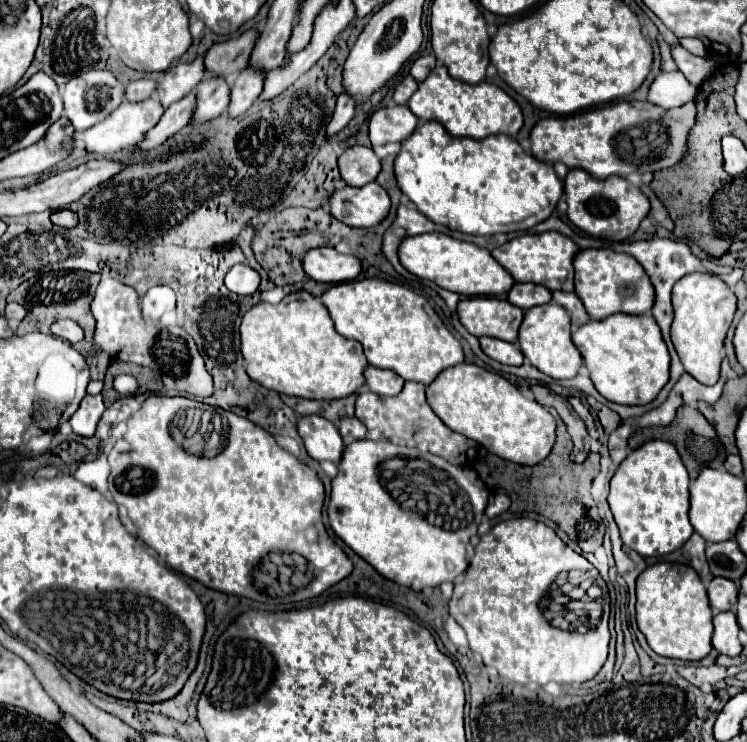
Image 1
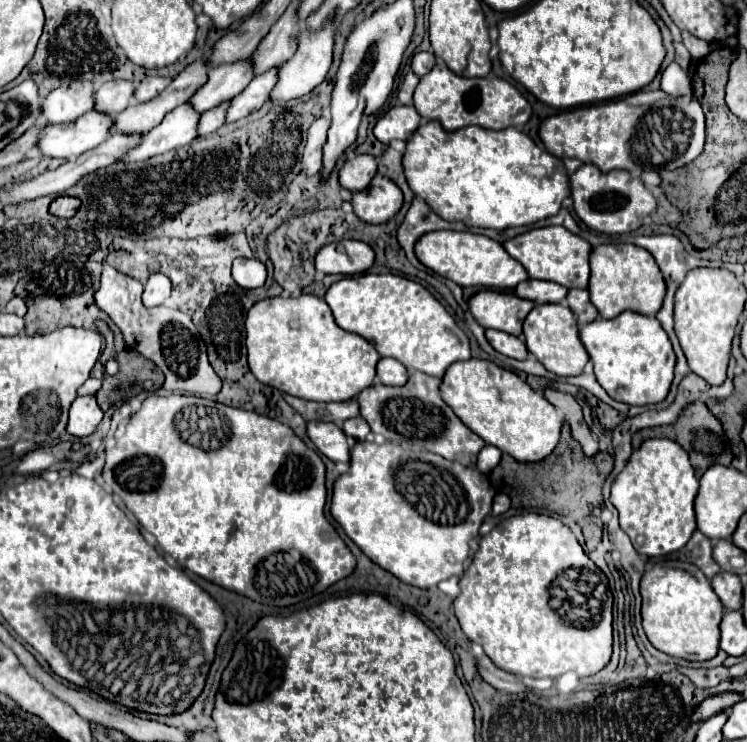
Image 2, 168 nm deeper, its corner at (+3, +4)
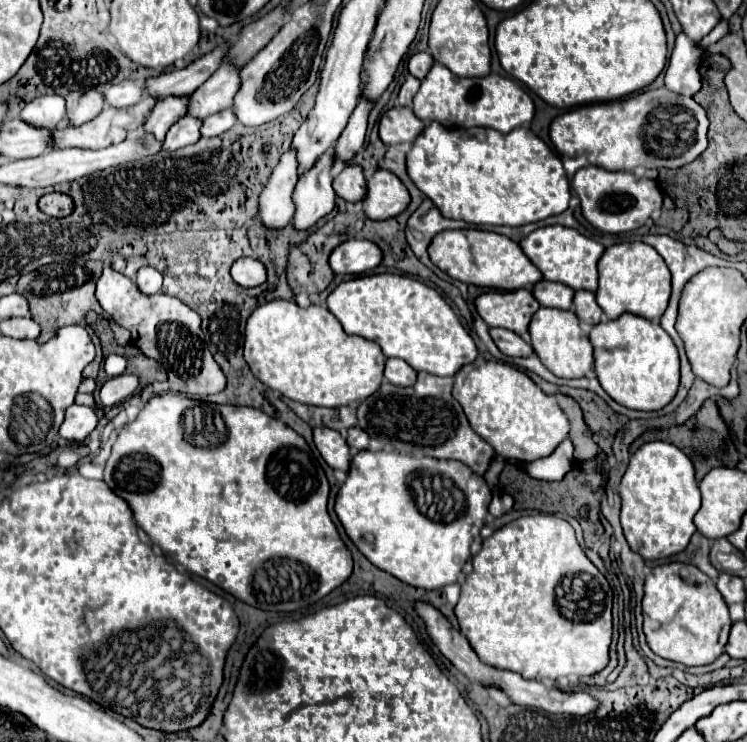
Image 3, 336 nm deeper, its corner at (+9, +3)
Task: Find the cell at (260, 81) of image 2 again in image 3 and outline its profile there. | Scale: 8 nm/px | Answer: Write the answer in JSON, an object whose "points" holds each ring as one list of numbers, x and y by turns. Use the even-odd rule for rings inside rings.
{"points":[[224,109,220,113,214,113,210,117,206,117,202,121,202,137,216,137,224,131,228,131,232,125,236,123,236,117,234,117,234,111,232,109]]}

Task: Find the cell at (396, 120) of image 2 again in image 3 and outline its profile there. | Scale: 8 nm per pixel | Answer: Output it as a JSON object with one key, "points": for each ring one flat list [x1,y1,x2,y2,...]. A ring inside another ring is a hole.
{"points":[[410,107,388,109,380,119,380,139,386,145,414,141,424,129,424,121]]}

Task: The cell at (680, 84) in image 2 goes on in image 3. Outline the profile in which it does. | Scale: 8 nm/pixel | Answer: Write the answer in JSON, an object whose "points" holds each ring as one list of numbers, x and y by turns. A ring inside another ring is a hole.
{"points":[[722,21,714,27,702,41,694,41,680,33,676,37,676,47,672,51,668,69,666,69,666,87,680,95,694,95,702,87,702,75,698,73,698,65,704,57,704,51,722,39,728,33,728,23]]}

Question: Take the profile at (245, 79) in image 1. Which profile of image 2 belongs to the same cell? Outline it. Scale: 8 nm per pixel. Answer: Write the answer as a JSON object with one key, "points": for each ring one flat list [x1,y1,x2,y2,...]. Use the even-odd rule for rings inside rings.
{"points":[[230,100,224,102,224,104,218,104,216,108,212,108,212,110,208,110,208,112,202,114,200,124,198,124,198,134,200,134,200,136,210,134,210,132,214,132,214,130,218,130,220,126,226,124,226,110,228,110,228,104,230,104]]}

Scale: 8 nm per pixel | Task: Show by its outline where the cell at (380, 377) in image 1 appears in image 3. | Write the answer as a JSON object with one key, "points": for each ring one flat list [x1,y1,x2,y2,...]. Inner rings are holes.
{"points":[[388,359,384,375,390,383,400,385,400,387,408,387,408,385,414,385,418,373,408,363,404,363,402,359]]}

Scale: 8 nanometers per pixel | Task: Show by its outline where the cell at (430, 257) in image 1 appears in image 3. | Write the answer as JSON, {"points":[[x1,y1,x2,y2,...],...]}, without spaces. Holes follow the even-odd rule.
{"points":[[458,229,458,231,442,231,430,243,430,259,452,279,460,279,478,287,492,287,502,291,514,291,520,287,532,287,542,277,540,269,532,265,532,261,522,253,520,243,508,239,506,235,498,235,482,229]]}

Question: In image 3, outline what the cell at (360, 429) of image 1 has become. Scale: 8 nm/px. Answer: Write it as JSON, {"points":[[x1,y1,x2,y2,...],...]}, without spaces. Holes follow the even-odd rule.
{"points":[[352,427,352,429,348,431,348,445,354,447,356,451,368,449,368,441,370,441,370,437,368,437,366,431,362,431,360,427]]}

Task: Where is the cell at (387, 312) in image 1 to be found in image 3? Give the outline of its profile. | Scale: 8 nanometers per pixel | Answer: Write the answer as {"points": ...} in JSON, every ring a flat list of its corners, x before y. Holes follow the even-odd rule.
{"points":[[382,273,340,283,328,295,328,309,338,317,348,335,358,335,382,347,386,357,400,357,416,371,454,377,460,367,478,357,474,339,444,297,414,277]]}

